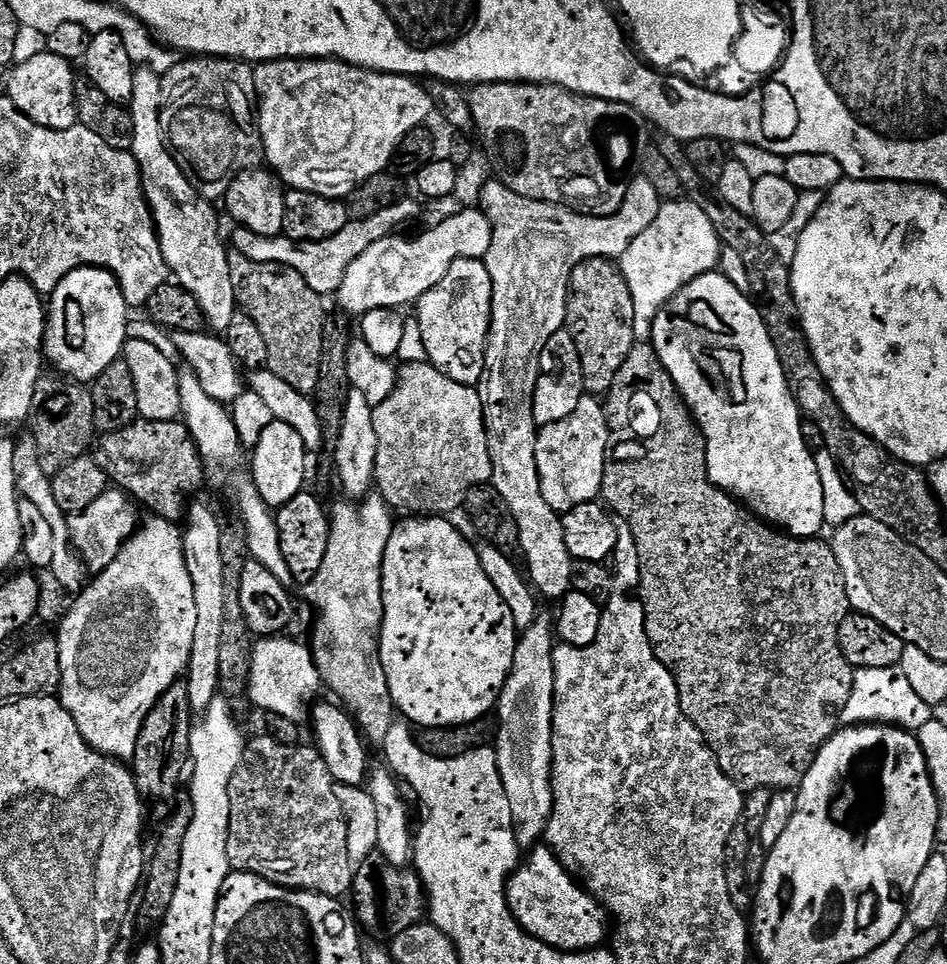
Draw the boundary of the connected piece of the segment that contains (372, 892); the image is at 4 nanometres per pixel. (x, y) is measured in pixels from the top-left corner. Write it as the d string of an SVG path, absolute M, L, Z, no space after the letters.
M379 851L369 854L355 869L350 900L356 903L354 916L359 927L380 942L391 941L392 937L402 934L402 930L410 930L410 926L421 923L426 916L426 893L419 876L415 871L402 871L386 862Z

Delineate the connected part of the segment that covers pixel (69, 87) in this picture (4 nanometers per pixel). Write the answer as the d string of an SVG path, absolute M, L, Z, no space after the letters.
M44 51L28 62L16 64L7 77L6 95L22 114L30 117L38 126L54 130L75 128L78 124L76 72L73 61L58 58L58 54Z

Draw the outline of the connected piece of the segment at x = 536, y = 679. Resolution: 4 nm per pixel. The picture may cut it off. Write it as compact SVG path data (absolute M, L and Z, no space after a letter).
M544 614L537 615L535 622L529 628L523 631L519 637L516 649L514 650L514 662L512 669L508 675L508 680L504 684L504 688L500 691L498 701L498 713L500 712L500 720L496 724L496 739L494 747L496 750L496 761L498 762L498 774L502 774L502 786L506 786L506 802L510 802L510 814L512 815L512 828L516 832L516 842L521 849L531 850L544 840L544 831L548 828L548 819L552 813L552 723L554 722L554 620Z

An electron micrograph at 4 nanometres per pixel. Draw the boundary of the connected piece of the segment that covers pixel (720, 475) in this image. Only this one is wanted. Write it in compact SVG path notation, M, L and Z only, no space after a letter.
M719 270L707 272L704 276L694 278L694 282L687 284L676 295L676 299L668 303L664 310L657 314L656 319L650 325L650 331L652 331L650 343L655 348L662 366L670 374L672 381L676 383L676 388L683 396L688 411L692 413L696 423L700 425L700 433L704 435L704 441L706 442L708 473L714 482L714 486L718 486L730 496L735 496L741 504L747 506L753 513L758 514L759 519L783 530L787 535L801 538L819 537L821 535L820 531L825 531L826 528L822 478L818 474L813 449L808 449L808 444L804 441L804 428L800 425L802 413L800 407L796 405L795 396L792 395L792 385L786 378L778 350L766 330L766 322L762 318L760 309L756 307L753 297L747 292L738 290L738 286L734 286L734 282L730 282L730 278L726 278Z

